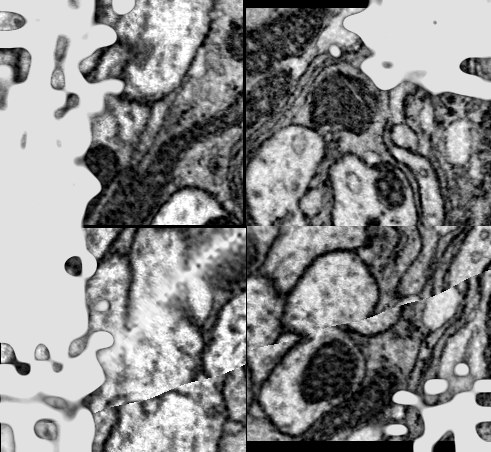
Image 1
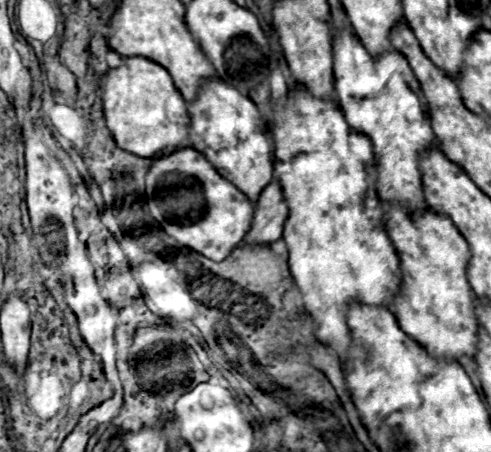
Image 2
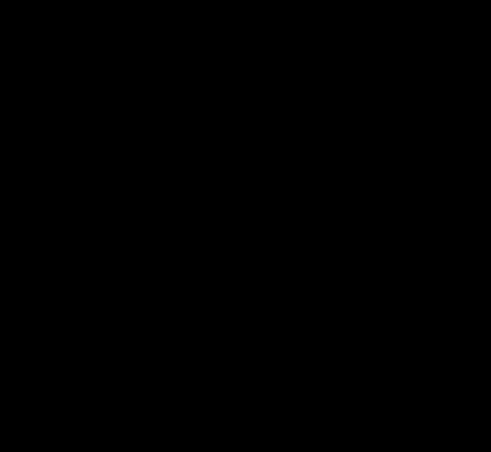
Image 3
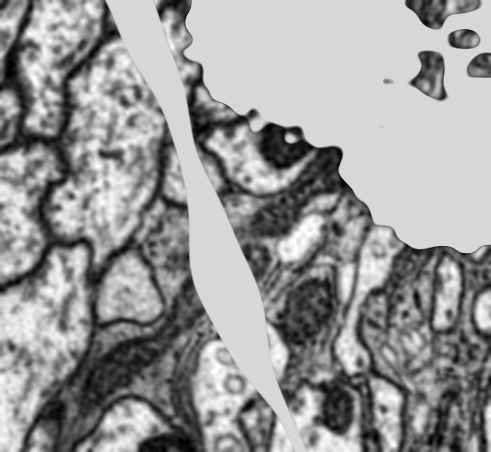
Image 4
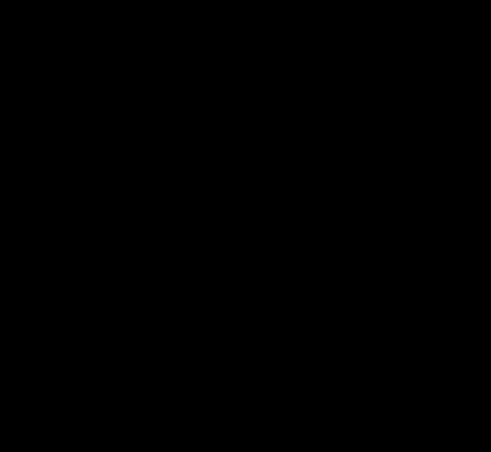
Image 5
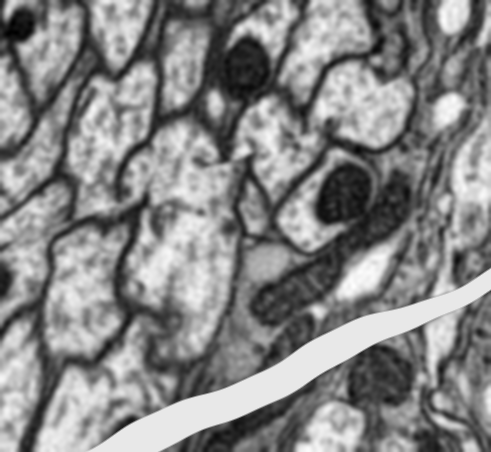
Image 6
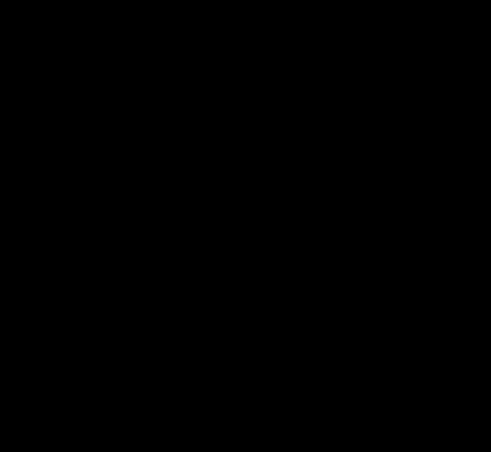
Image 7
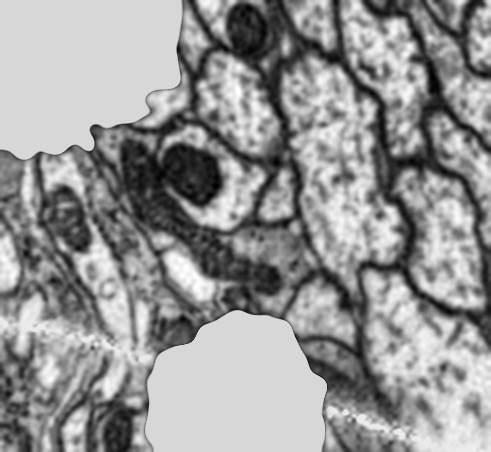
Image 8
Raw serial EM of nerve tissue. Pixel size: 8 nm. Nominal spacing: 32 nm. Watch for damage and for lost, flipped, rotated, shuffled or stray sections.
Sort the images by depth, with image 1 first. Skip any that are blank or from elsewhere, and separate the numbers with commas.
1, 6, 2, 8, 4

